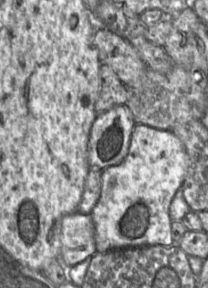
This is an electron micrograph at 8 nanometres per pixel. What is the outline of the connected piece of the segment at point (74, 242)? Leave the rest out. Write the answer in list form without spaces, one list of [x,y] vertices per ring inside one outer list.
[[[79,212],[65,215],[61,222],[62,263],[72,267],[96,252],[95,227],[91,215]]]

